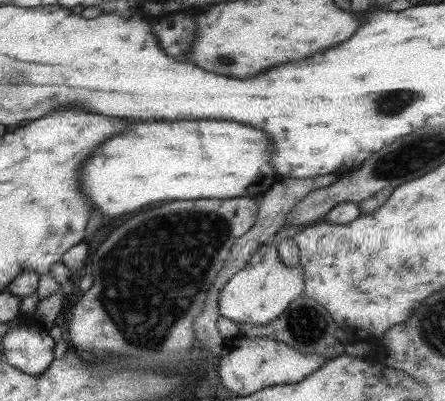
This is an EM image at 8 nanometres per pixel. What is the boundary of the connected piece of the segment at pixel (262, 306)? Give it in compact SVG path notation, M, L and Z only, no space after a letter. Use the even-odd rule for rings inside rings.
M273 243L265 245L260 256L252 256L246 266L234 273L220 289L217 307L220 316L238 323L264 326L278 318L282 311L303 292L303 272L301 266L290 268L280 262Z

